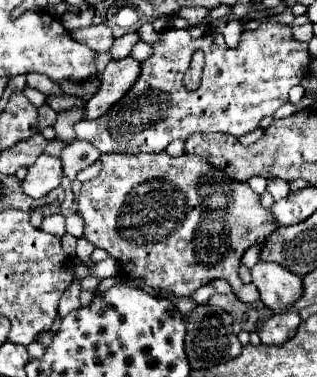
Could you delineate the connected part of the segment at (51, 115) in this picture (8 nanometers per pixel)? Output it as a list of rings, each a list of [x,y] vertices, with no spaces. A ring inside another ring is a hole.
[[[42,105],[42,107],[38,107],[38,119],[40,119],[40,129],[44,129],[46,125],[54,125],[54,121],[56,121],[56,111],[52,109],[52,107],[48,107],[48,105]]]

